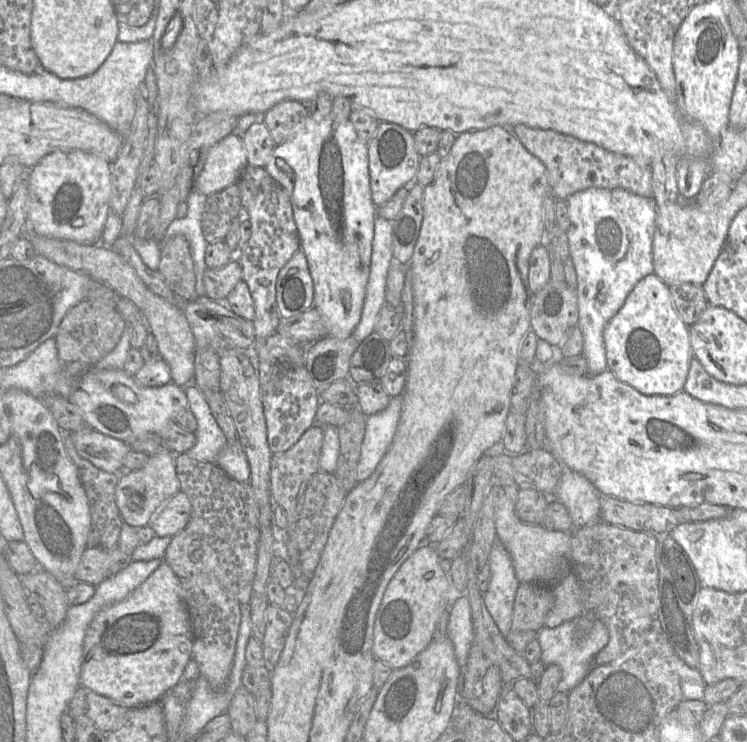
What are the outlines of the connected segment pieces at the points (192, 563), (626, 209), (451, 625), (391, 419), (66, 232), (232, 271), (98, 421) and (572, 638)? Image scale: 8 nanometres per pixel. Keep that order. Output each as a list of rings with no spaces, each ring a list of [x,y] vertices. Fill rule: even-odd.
[[[187,452],[175,455],[180,490],[191,504],[190,520],[171,538],[164,555],[179,579],[193,576],[214,578],[240,604],[250,602],[259,547],[259,506],[250,483],[231,478],[216,463],[190,458]]]
[[[589,188],[572,194],[566,200],[570,226],[567,230],[570,257],[577,273],[579,322],[584,340],[583,356],[588,363],[588,376],[607,371],[603,331],[611,318],[624,305],[634,286],[645,276],[654,273],[653,239],[656,230],[655,202],[623,189]]]
[[[460,596],[451,606],[446,635],[453,643],[458,664],[464,668],[474,641],[471,606],[467,596]]]
[[[403,396],[390,399],[388,406],[379,413],[366,417],[365,435],[357,468],[358,483],[369,478],[390,448],[395,437],[403,406]]]
[[[80,150],[54,151],[27,174],[28,226],[35,233],[82,245],[100,245],[111,211],[111,164]]]
[[[237,259],[231,260],[219,269],[207,268],[203,277],[205,296],[213,300],[225,301],[242,278],[242,268]]]
[[[124,369],[90,370],[82,378],[70,400],[78,406],[88,427],[125,443],[130,443],[143,434],[159,433],[169,422],[174,421],[182,410],[189,407],[184,387],[174,383],[146,387],[140,385],[135,377]],[[120,386],[133,390],[137,396],[136,402],[128,403],[122,400],[118,391]]]
[[[594,618],[593,626],[583,639],[576,638],[577,619],[572,619],[557,627],[543,627],[537,633],[541,648],[540,660],[546,666],[556,664],[561,668],[562,677],[558,691],[569,693],[588,675],[593,665],[593,658],[608,644],[609,632],[606,625],[598,618]]]

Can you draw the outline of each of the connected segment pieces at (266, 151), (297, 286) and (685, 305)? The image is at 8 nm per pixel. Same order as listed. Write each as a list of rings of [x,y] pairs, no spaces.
[[[264,122],[253,123],[243,134],[242,141],[247,152],[248,165],[264,168],[275,148],[270,131]]]
[[[302,250],[280,270],[276,299],[281,320],[296,317],[314,306],[314,283]]]
[[[682,283],[669,287],[674,307],[682,321],[690,328],[709,306],[703,286]]]

